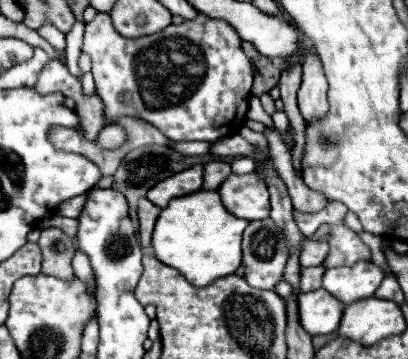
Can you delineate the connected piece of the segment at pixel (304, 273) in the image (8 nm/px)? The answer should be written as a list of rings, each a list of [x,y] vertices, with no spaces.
[[[311,266],[301,270],[301,292],[311,292],[315,288],[321,288],[321,276],[325,272],[325,266]]]

